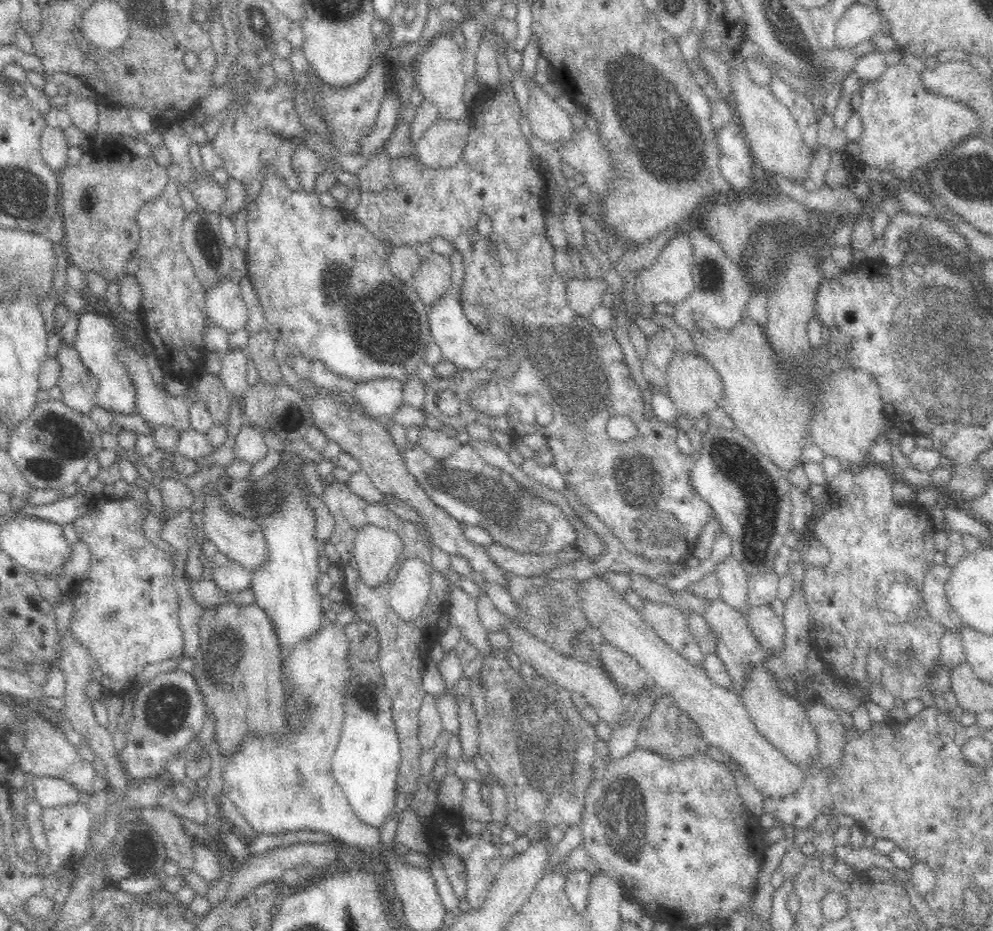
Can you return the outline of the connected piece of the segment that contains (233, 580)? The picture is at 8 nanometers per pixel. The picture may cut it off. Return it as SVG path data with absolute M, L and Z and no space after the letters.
M219 551L206 564L211 568L213 580L220 590L240 594L246 588L250 588L254 569L240 565Z

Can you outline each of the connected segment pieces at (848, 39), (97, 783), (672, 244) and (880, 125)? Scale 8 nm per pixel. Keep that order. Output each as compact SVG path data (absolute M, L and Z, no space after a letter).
M859 3L849 6L836 23L835 46L854 50L858 44L871 41L880 33L881 20L872 7Z
M44 718L30 719L26 721L21 729L13 732L27 732L27 741L25 746L17 756L19 767L25 772L26 776L31 777L52 777L62 779L76 787L82 794L90 795L94 792L106 792L109 786L109 780L104 776L98 776L95 767L90 762L85 761L79 753L77 747L68 743L64 737L65 733L58 733L57 727Z
M676 234L675 237L662 249L662 252L654 259L654 262L642 270L638 280L634 281L639 303L646 306L647 311L655 304L677 305L684 302L692 292L693 280L691 277L691 262L693 252L684 234Z
M904 62L889 66L874 82L865 84L858 95L863 131L857 147L848 150L848 161L855 166L874 170L891 170L907 182L920 173L922 167L946 154L955 145L975 132L974 113L963 104L930 92L920 74Z

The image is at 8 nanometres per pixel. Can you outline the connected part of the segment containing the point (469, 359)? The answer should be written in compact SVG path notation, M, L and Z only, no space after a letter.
M452 290L444 293L429 309L429 331L431 341L440 349L444 361L453 364L458 371L477 369L488 358L502 359L503 354L507 351L501 346L495 346L495 342L487 334L482 334L464 315L461 302L456 291Z

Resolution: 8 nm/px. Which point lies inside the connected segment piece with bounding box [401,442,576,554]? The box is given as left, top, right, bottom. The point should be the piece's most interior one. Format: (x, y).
(470, 490)

